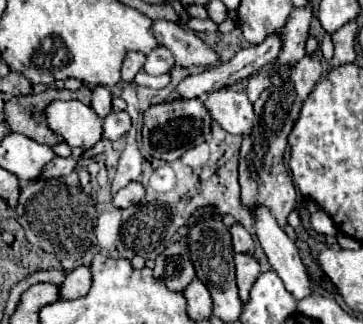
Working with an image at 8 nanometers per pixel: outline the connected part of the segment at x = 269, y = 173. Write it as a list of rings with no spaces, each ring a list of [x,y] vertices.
[[[300,59],[296,67],[284,69],[280,67],[280,73],[272,77],[272,87],[262,91],[260,99],[254,103],[254,127],[244,137],[242,149],[240,149],[240,187],[242,187],[242,205],[254,213],[258,207],[268,207],[274,219],[280,227],[286,227],[288,215],[296,209],[298,195],[292,181],[292,175],[288,173],[284,165],[284,151],[286,151],[286,137],[298,117],[300,105],[304,97],[314,89],[314,85],[320,81],[322,67],[316,59]]]

